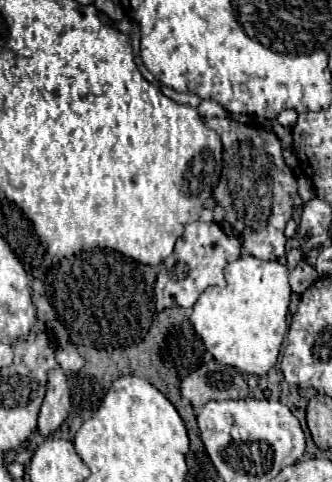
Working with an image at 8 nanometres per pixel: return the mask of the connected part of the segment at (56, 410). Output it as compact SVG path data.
M53 368L47 372L47 394L41 404L39 412L39 432L43 436L55 432L63 420L67 418L67 410L71 406L69 388L67 388L67 376L63 368Z

